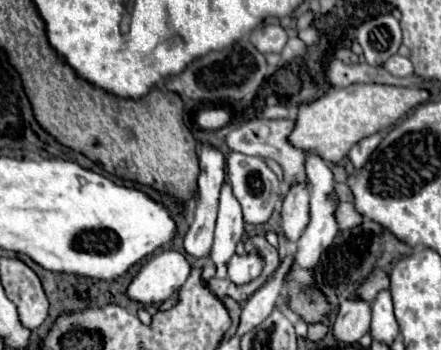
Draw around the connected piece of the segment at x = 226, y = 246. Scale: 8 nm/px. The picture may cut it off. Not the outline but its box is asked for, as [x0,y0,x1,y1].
[210,180,244,278]

